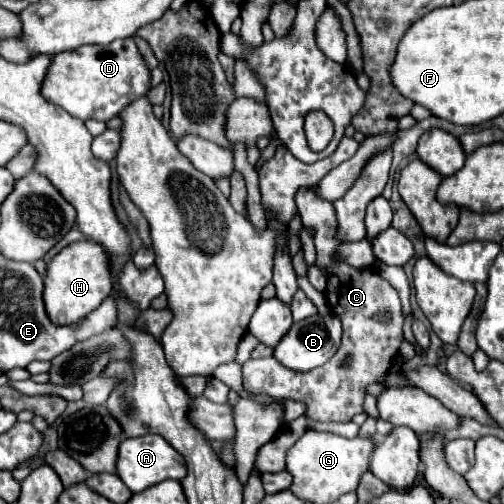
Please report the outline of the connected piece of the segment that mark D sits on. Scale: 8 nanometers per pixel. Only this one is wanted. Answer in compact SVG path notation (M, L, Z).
M134 38L130 40L114 40L106 46L100 44L88 44L70 52L60 52L58 56L54 56L54 62L48 70L48 76L44 80L42 86L42 94L48 102L54 102L58 106L62 106L68 114L80 118L80 120L102 120L108 122L116 116L120 116L120 112L130 106L130 102L138 100L138 98L146 98L148 92L152 90L152 74L148 68L148 62L144 60L144 56L140 54L140 50L134 44Z

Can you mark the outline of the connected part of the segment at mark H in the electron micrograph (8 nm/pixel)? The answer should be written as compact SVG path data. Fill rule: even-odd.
M80 240L60 250L46 268L44 308L52 324L68 326L90 314L112 292L112 276L106 266L106 252L92 240Z

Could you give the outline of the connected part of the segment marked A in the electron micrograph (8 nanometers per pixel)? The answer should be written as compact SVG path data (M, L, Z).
M146 434L140 438L124 438L118 448L118 462L116 462L116 474L120 480L132 490L142 492L162 480L182 480L186 476L186 462L182 454L178 454L162 436L158 434Z

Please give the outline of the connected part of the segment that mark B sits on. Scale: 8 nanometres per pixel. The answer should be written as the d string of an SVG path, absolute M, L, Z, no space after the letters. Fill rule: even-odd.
M334 314L310 316L302 322L292 324L290 332L274 348L274 358L292 370L312 370L326 364L334 356L334 352L340 346L340 336L342 336L342 326Z

